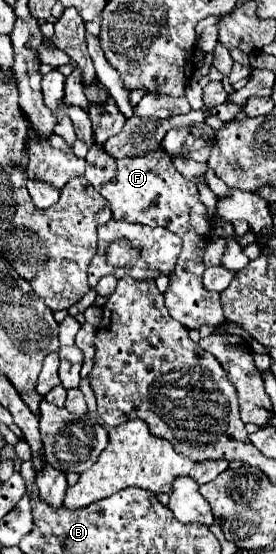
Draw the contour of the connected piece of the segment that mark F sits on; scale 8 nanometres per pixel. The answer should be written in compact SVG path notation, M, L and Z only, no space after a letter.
M94 145L86 155L84 177L110 203L114 219L166 227L182 239L182 253L176 261L174 273L168 275L170 283L164 293L164 303L170 317L174 317L188 329L198 329L202 325L222 325L224 313L220 305L220 295L202 289L202 273L206 269L202 263L202 255L210 241L212 225L204 215L204 205L198 199L196 185L176 171L172 159L162 153L162 149L152 151L144 157L114 159L100 145Z

